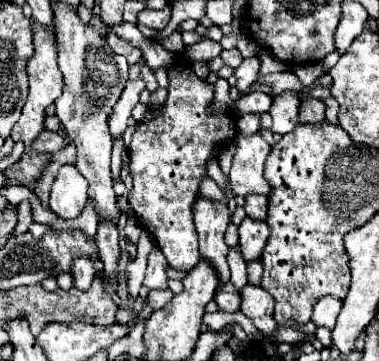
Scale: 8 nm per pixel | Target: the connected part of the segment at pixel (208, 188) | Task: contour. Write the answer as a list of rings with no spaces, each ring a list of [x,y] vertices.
[[[205,177],[205,179],[203,179],[199,191],[201,191],[207,199],[211,199],[211,201],[221,201],[223,205],[227,205],[227,199],[225,199],[223,191],[217,187],[217,183],[215,183],[211,177]]]

